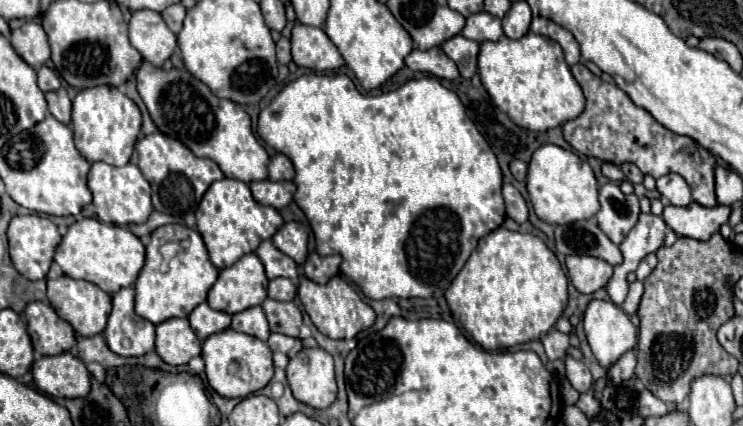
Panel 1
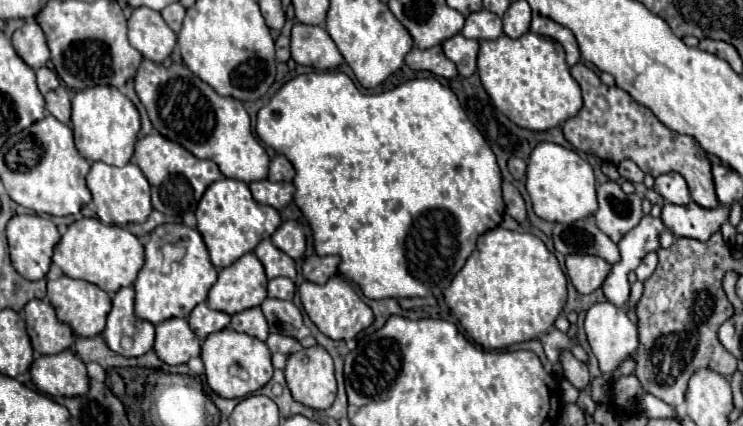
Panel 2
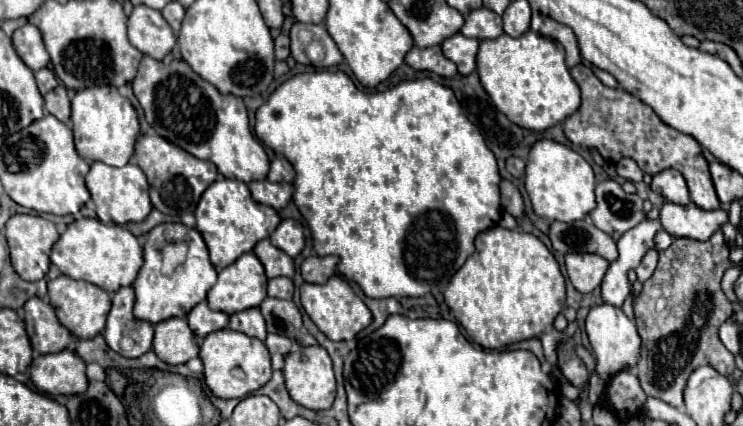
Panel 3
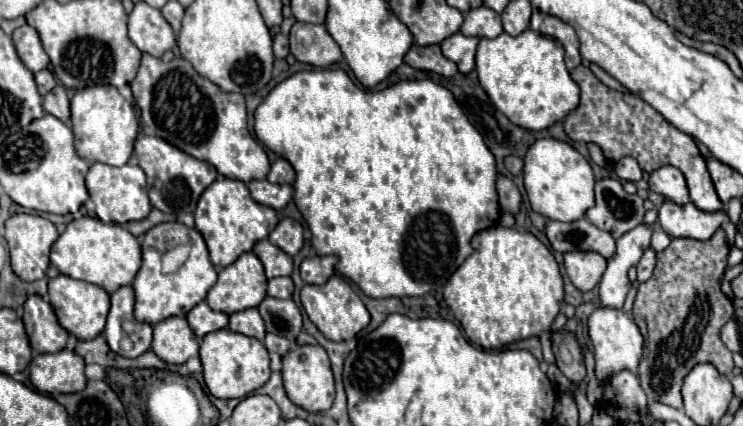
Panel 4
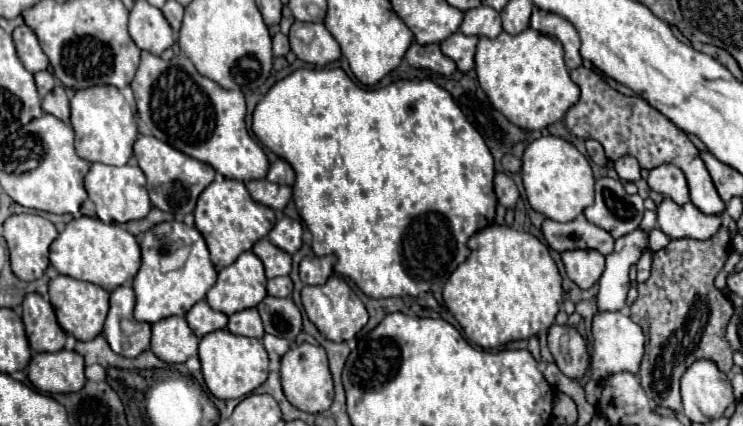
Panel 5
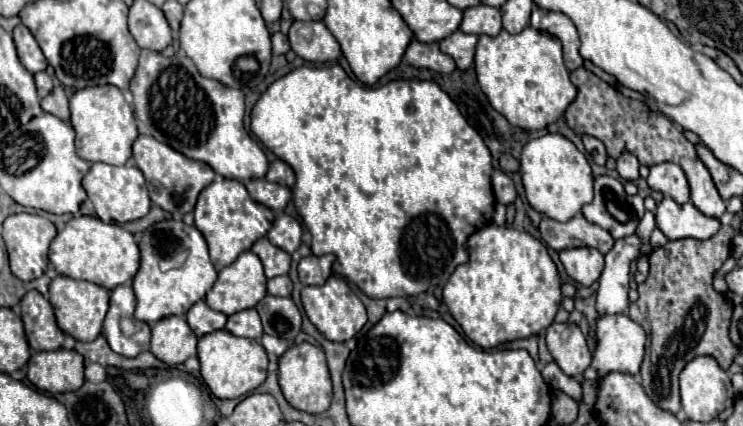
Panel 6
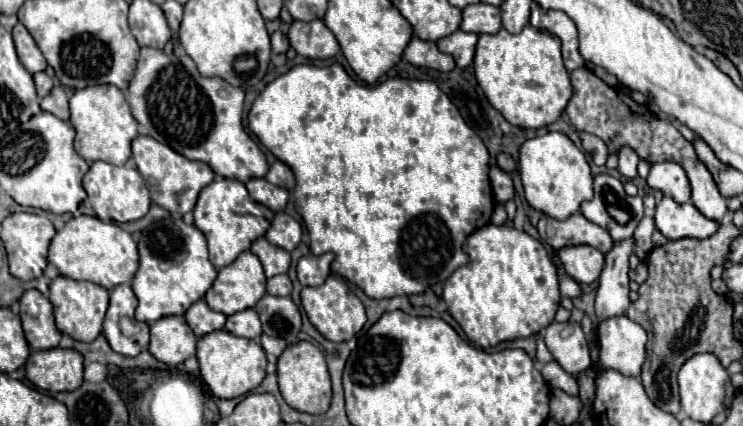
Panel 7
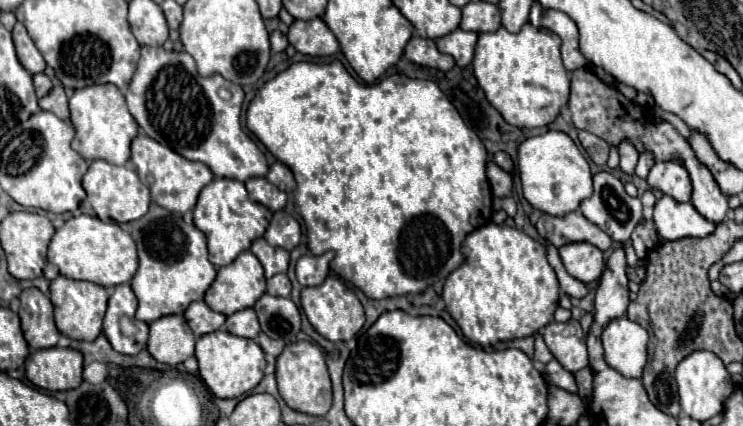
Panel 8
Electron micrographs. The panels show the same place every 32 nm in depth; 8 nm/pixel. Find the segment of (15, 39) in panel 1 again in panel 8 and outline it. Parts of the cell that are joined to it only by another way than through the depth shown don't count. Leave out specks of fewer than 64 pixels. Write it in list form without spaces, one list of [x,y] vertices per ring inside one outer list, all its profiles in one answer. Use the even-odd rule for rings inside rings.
[[[20,22],[14,26],[12,36],[14,36],[14,46],[16,46],[16,54],[18,54],[20,64],[22,64],[30,74],[44,72],[46,62],[44,62],[40,50],[36,48],[36,44],[32,42],[32,38],[28,36],[26,28],[24,28]]]

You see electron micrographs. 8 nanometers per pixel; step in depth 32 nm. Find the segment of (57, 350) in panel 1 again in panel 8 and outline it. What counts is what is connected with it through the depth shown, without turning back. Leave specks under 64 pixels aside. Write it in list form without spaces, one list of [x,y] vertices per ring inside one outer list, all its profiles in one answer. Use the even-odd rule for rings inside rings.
[[[28,288],[20,294],[20,320],[28,346],[32,350],[52,348],[58,344],[60,332],[54,324],[52,302],[38,288]]]

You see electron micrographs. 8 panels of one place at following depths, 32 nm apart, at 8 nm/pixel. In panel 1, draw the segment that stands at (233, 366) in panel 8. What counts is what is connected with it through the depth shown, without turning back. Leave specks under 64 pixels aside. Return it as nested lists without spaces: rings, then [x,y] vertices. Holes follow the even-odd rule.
[[[226,328],[222,332],[216,332],[208,336],[208,340],[202,346],[202,358],[206,362],[206,378],[208,384],[224,398],[246,398],[258,390],[262,390],[274,376],[274,364],[272,364],[272,350],[268,344],[260,338],[236,332],[232,328]],[[232,362],[244,362],[248,366],[250,378],[240,378],[234,372],[230,372]]]

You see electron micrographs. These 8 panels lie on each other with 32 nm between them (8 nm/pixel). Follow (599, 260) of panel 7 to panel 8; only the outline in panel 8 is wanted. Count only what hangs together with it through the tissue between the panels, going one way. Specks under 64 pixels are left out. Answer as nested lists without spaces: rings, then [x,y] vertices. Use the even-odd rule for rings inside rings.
[[[574,242],[574,244],[562,246],[558,252],[566,272],[572,278],[584,284],[590,284],[600,278],[604,270],[604,254],[596,246],[588,242]]]

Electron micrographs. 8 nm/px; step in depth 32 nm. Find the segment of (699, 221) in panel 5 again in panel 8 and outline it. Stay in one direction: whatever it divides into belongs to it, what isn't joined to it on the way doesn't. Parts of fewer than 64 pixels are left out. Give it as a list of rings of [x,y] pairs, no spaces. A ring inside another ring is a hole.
[[[662,196],[654,206],[654,224],[664,240],[680,238],[704,238],[716,230],[716,224],[700,216],[690,202],[676,202],[670,196]]]

